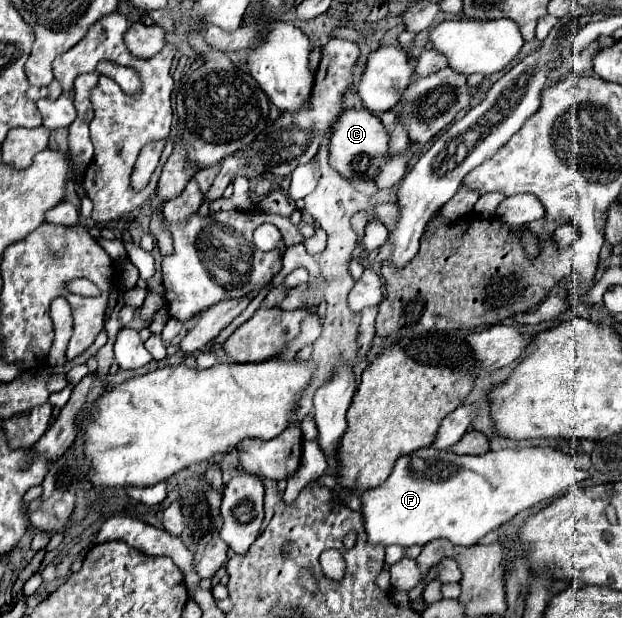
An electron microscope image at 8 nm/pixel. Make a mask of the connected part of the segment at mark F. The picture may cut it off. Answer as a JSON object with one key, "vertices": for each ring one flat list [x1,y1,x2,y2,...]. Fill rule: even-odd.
{"vertices":[[433,447,413,451,401,457,385,483,375,489,363,491,363,521,371,543,381,545,427,545,433,539,449,539,455,545,475,545,475,541,489,531,497,529,519,511,529,509,541,501,553,499,573,485,589,479,591,475,583,471,575,457,557,451,553,447,519,447,519,449,499,449,487,451,485,455,455,455,451,451,437,451]]}

